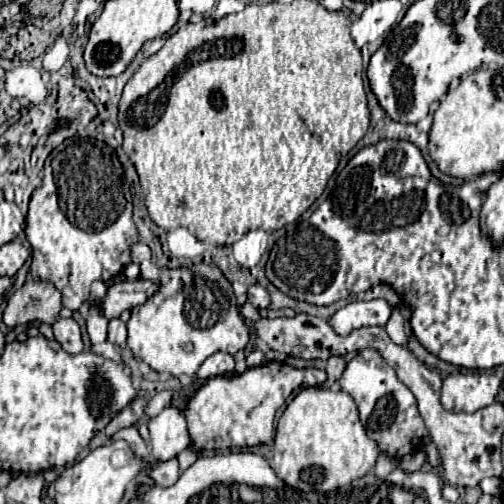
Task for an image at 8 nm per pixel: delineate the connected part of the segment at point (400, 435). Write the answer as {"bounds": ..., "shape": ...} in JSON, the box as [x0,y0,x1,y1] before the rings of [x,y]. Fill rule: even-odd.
{"bounds":[339,350,427,460],"shape":[[[361,350],[353,356],[339,380],[339,386],[343,392],[353,396],[367,436],[379,444],[383,454],[401,460],[405,454],[411,454],[421,446],[427,430],[419,416],[415,396],[403,382],[399,382],[395,370],[375,350]]]}

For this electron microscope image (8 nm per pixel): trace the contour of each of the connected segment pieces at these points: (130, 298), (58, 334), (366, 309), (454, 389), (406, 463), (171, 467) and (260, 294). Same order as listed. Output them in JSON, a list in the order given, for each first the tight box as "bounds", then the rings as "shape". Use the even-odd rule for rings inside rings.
[{"bounds":[97,280,155,318],"shape":[[[137,280],[137,282],[121,282],[107,288],[107,294],[99,300],[97,308],[107,318],[119,318],[123,310],[131,310],[137,304],[143,304],[155,292],[155,284],[151,280]]]},{"bounds":[53,318,83,354],"shape":[[[59,318],[57,324],[53,324],[55,340],[61,344],[61,348],[69,354],[79,354],[83,352],[83,340],[81,340],[81,330],[79,324],[73,318]]]},{"bounds":[329,300,393,336],"shape":[[[369,300],[369,302],[351,302],[341,308],[331,320],[329,326],[339,336],[349,336],[353,330],[365,326],[385,326],[393,308],[387,300]]]},{"bounds":[441,370,501,412],"shape":[[[465,370],[447,376],[441,388],[441,404],[453,412],[475,412],[495,402],[501,380],[491,370]]]},{"bounds":[399,450,425,472],"shape":[[[419,450],[419,452],[411,454],[411,456],[405,456],[405,458],[399,462],[399,466],[401,466],[403,470],[409,470],[409,472],[413,472],[413,470],[419,470],[423,462],[425,462],[425,454]]]},{"bounds":[151,458,179,486],"shape":[[[177,458],[167,460],[167,462],[159,462],[155,468],[151,468],[151,478],[155,480],[157,486],[173,486],[179,478],[179,466],[177,466]]]},{"bounds":[247,284,271,310],"shape":[[[261,284],[249,286],[247,296],[249,296],[249,302],[251,302],[255,308],[259,308],[259,310],[265,310],[265,308],[271,304],[271,296],[269,296],[269,292],[267,292]]]}]

